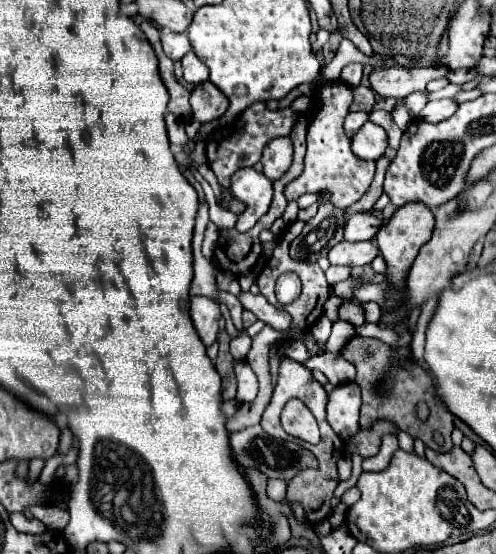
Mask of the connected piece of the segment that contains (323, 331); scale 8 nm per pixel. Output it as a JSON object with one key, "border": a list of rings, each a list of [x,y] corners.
{"border":[[[321,315],[317,319],[317,323],[311,327],[311,333],[315,335],[315,339],[319,343],[325,343],[329,339],[329,335],[331,335],[331,321],[329,321],[329,317],[327,315]]]}

